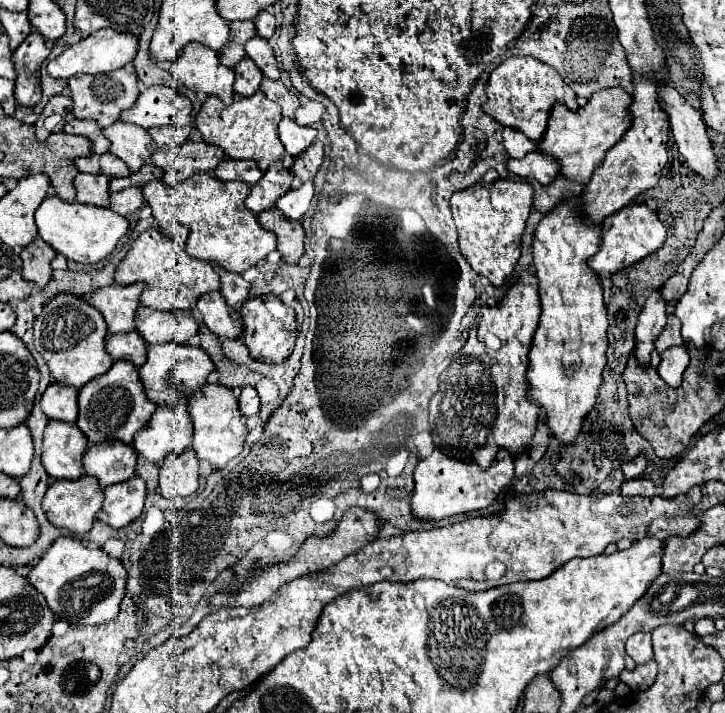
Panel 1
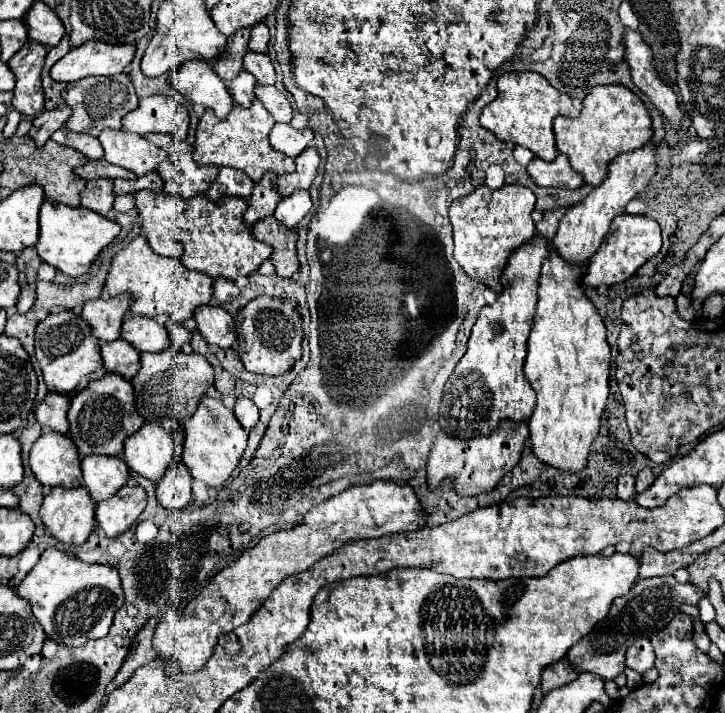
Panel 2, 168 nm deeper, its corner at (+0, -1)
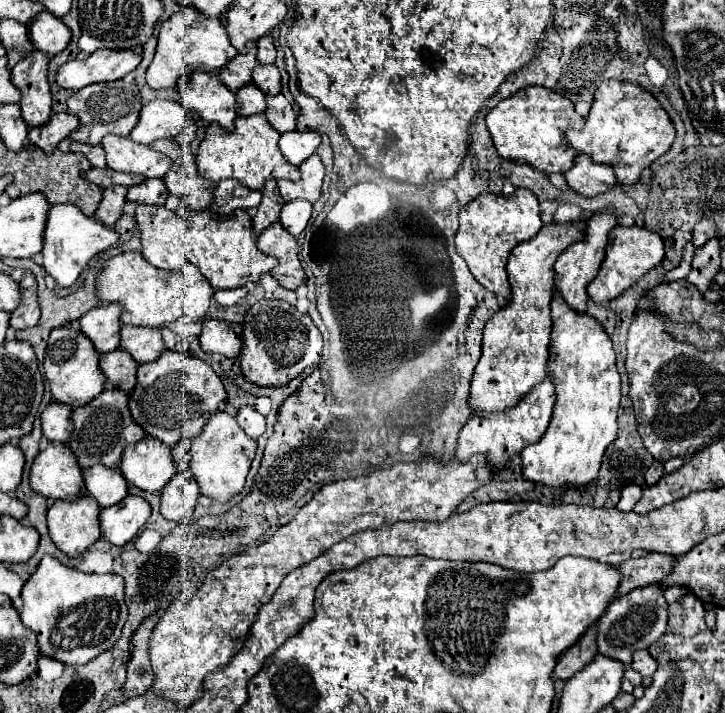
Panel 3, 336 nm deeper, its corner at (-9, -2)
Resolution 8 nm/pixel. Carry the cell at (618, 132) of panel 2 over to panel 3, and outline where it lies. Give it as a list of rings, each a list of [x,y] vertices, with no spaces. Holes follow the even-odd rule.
[[[605,80],[595,90],[595,100],[583,130],[565,132],[569,144],[599,164],[611,164],[621,184],[635,184],[641,172],[669,152],[675,128],[659,100],[645,88],[621,80]]]

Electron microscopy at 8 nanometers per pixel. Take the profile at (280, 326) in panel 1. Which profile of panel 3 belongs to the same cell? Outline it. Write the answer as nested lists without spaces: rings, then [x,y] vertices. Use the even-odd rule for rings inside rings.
[[[261,300],[245,314],[241,332],[241,372],[247,382],[257,386],[285,386],[297,378],[307,366],[319,364],[323,340],[317,326],[307,314],[299,314],[293,306],[281,300]]]

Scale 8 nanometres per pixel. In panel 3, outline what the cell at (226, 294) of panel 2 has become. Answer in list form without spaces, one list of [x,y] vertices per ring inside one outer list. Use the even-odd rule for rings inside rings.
[[[243,286],[243,288],[235,288],[235,290],[227,290],[227,292],[219,292],[219,290],[215,290],[213,298],[215,298],[221,306],[235,306],[245,294],[247,294],[247,288]]]

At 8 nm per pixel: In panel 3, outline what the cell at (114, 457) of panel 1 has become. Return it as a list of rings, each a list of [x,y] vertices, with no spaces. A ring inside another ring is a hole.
[[[99,464],[83,470],[83,478],[89,496],[93,496],[101,508],[113,506],[127,496],[127,480],[123,480],[119,470],[103,468]]]

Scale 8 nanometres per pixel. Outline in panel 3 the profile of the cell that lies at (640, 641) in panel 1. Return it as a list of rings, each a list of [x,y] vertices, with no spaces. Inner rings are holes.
[[[635,650],[631,668],[637,670],[641,676],[653,676],[653,672],[657,670],[657,664],[655,664],[653,656],[647,650]]]

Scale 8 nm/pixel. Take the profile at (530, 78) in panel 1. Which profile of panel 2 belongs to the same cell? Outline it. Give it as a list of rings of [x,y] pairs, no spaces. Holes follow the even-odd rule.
[[[512,71],[498,77],[498,97],[484,107],[480,115],[482,127],[492,131],[498,139],[528,147],[536,157],[540,159],[554,159],[558,155],[554,145],[554,133],[552,133],[552,121],[556,115],[570,115],[578,117],[578,109],[574,109],[572,99],[552,87],[542,75],[536,75],[534,71]]]

